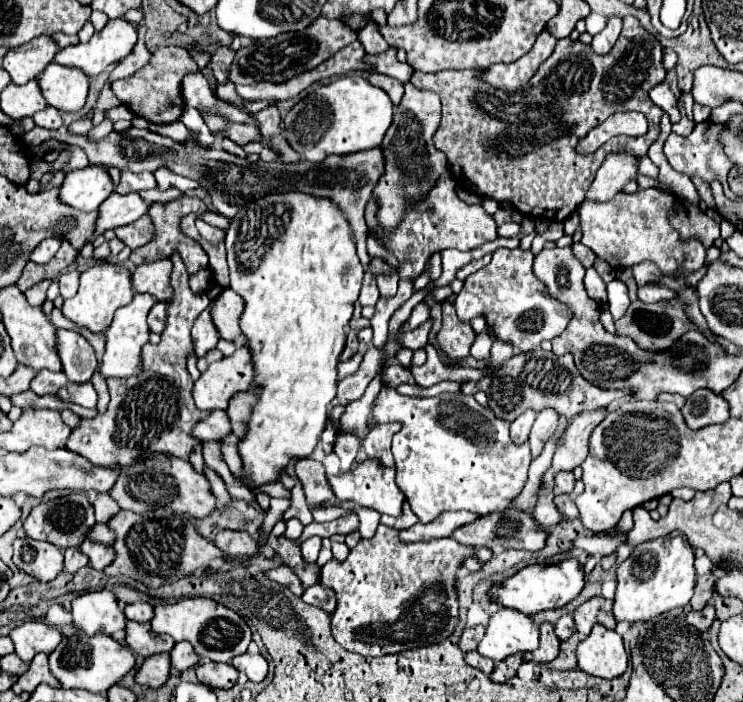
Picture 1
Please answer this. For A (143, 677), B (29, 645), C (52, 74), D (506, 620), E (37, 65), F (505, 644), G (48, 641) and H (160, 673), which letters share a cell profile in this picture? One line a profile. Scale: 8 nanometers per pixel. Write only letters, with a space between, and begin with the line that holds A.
A H
B G
C
D F
E

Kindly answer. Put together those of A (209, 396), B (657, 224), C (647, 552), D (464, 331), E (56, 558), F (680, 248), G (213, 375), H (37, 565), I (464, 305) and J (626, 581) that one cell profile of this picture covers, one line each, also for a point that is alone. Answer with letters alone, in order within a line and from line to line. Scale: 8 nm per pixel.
A G
B F
C J
D
E H
I

